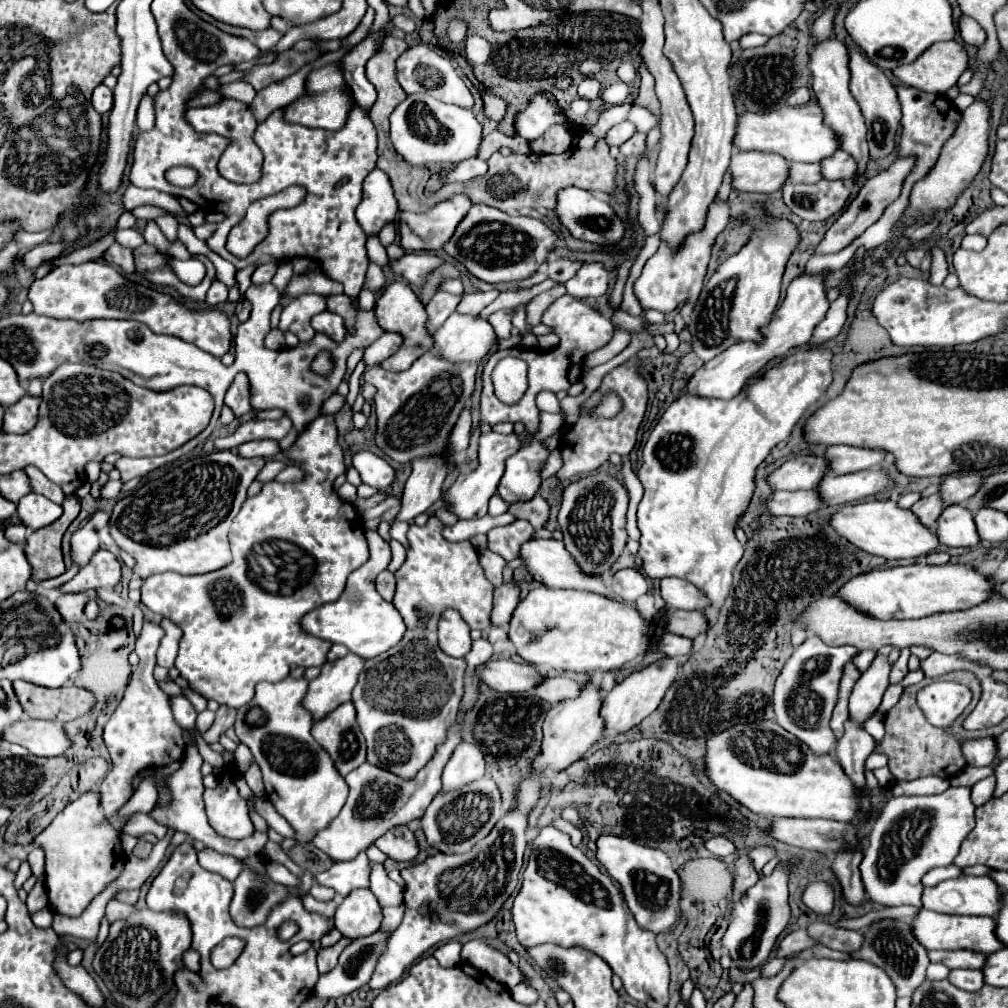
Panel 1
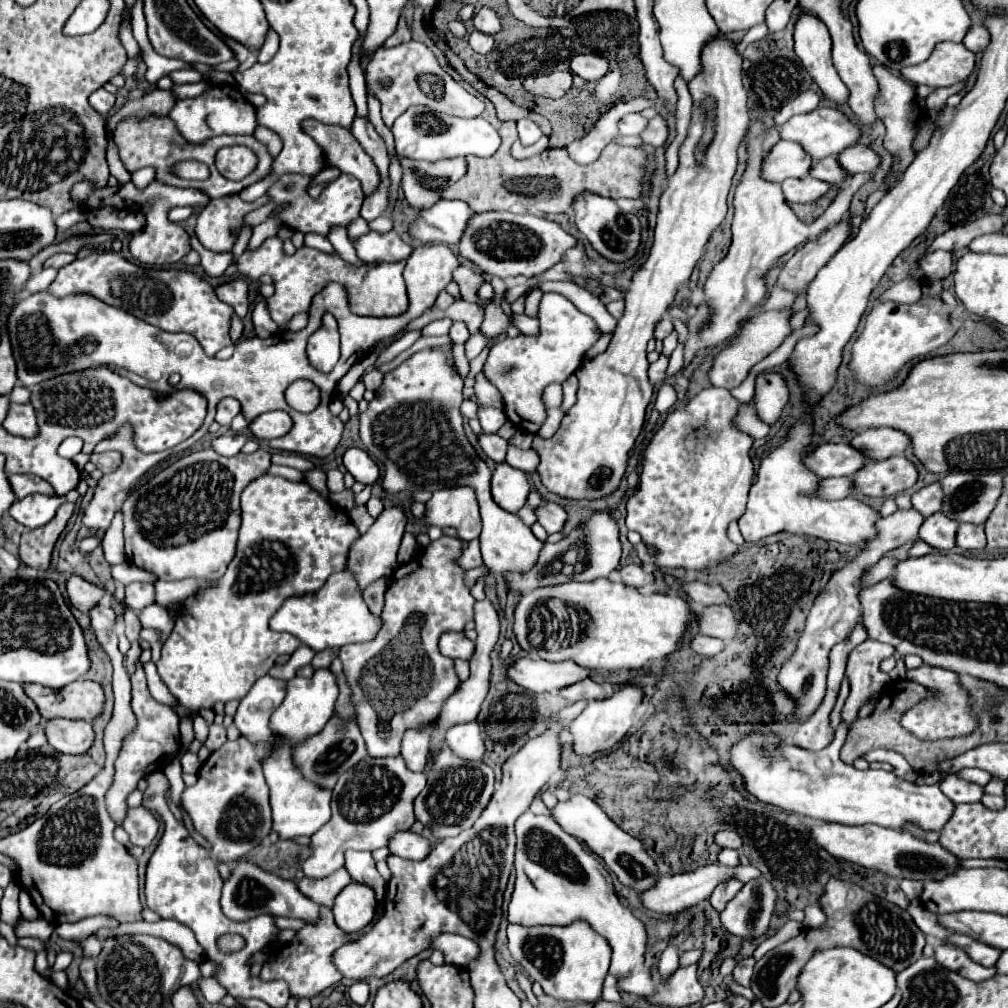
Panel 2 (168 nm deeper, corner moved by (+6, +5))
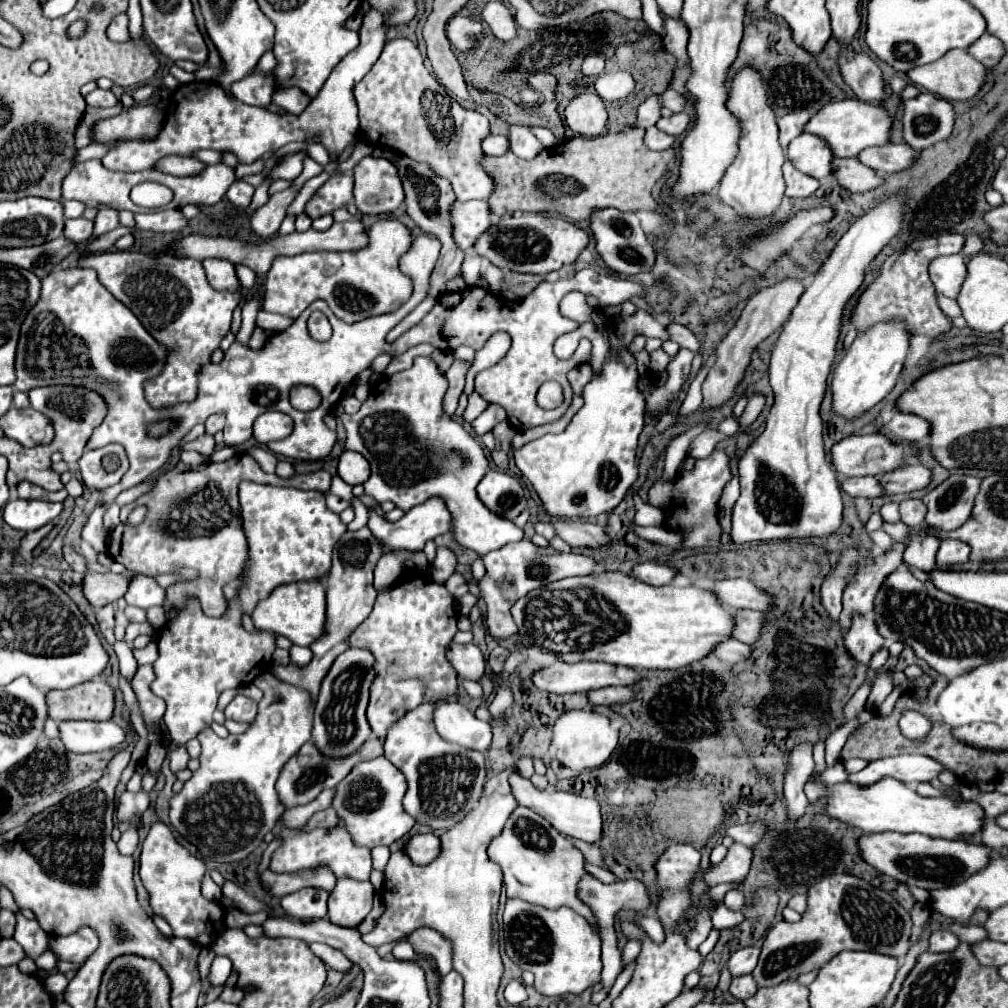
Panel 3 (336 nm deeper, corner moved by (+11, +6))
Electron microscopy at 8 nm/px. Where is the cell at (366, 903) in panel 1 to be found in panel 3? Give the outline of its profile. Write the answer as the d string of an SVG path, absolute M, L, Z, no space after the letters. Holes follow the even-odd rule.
M353 878L337 880L337 886L333 888L327 902L329 908L327 918L337 926L355 928L371 912L371 902L373 902L371 882L359 882Z

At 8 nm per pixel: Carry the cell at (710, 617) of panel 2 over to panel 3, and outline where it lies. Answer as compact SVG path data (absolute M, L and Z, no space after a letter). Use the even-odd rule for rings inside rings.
M739 610L735 620L737 626L733 630L733 638L745 644L755 644L757 636L761 636L761 628L765 626L765 614L755 610Z

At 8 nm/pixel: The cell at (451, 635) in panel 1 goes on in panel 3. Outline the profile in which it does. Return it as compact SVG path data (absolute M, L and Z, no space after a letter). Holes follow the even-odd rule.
M451 644L447 650L447 660L457 670L461 680L479 682L485 674L485 658L475 644Z

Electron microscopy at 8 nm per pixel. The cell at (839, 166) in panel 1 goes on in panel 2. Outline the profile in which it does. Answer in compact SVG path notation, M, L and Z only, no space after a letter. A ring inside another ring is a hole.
M856 143L838 155L838 163L842 165L842 169L846 169L848 175L856 175L856 173L874 171L876 165L880 163L880 157L872 149Z

